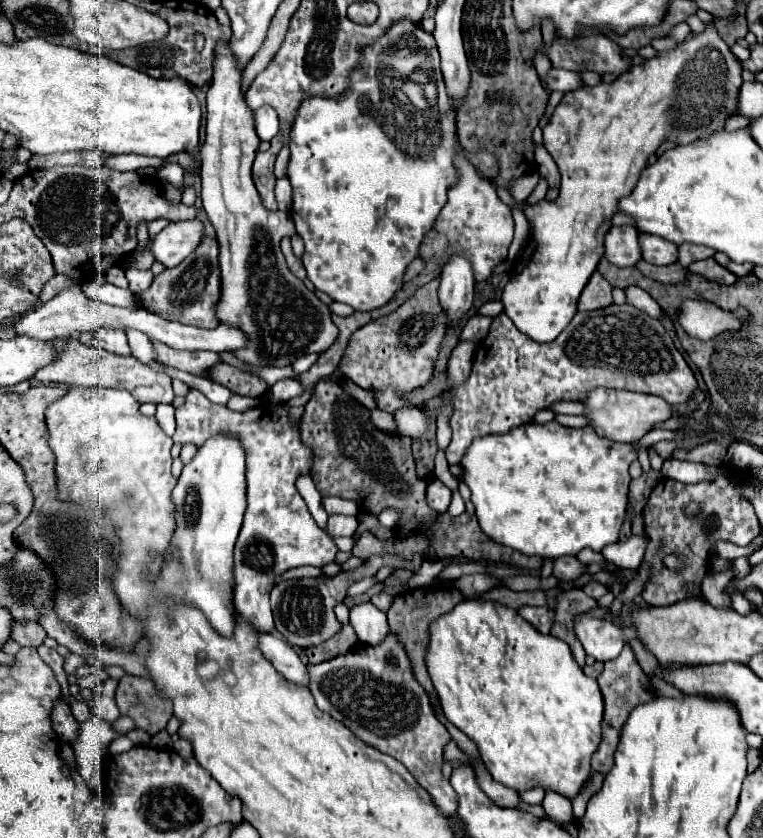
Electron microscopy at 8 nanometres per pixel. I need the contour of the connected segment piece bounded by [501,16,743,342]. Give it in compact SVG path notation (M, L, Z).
M713 16L711 22L705 22L705 32L693 34L673 50L657 52L655 58L633 66L611 84L585 86L567 92L555 108L549 124L543 128L543 146L561 172L561 194L553 202L541 200L537 204L523 204L523 212L533 232L521 254L521 264L509 278L509 284L505 284L501 296L503 312L535 342L551 342L577 312L579 294L603 256L603 236L611 228L611 216L617 212L617 202L633 190L639 172L647 164L647 156L665 140L691 144L693 140L707 138L723 128L725 118L733 116L735 98L743 84L741 62L717 34L717 20L719 18Z

